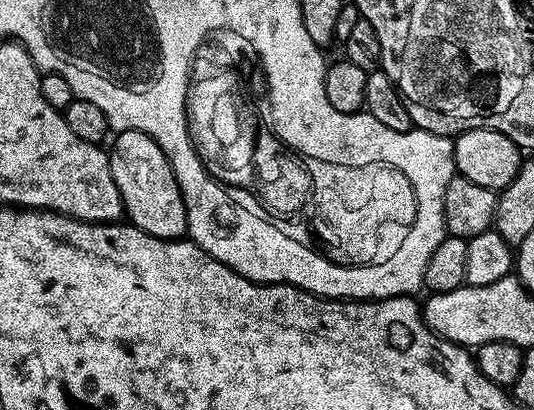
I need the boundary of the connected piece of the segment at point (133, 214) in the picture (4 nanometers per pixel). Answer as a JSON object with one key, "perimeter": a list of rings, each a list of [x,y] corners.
{"perimeter":[[[121,131],[111,140],[110,173],[124,202],[124,215],[132,226],[158,239],[185,238],[188,229],[186,205],[172,163],[146,133]]]}

